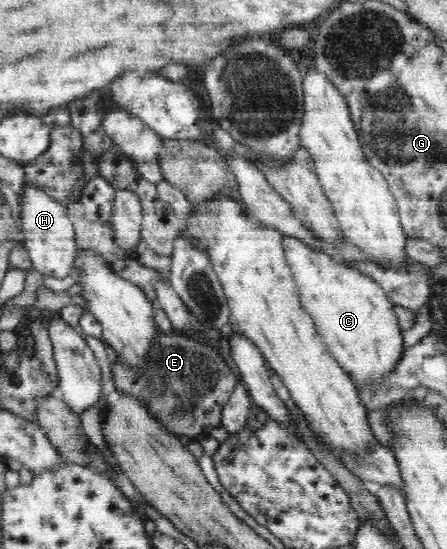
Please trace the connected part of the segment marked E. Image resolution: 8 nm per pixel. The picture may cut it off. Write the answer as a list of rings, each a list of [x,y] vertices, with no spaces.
[[[161,332],[161,336],[151,342],[151,351],[147,356],[144,367],[131,368],[130,364],[123,362],[123,366],[117,364],[113,368],[116,392],[139,399],[141,405],[159,420],[159,424],[173,434],[187,438],[209,436],[211,428],[219,426],[221,408],[239,382],[221,357],[219,349],[193,342],[189,336],[183,338]]]

